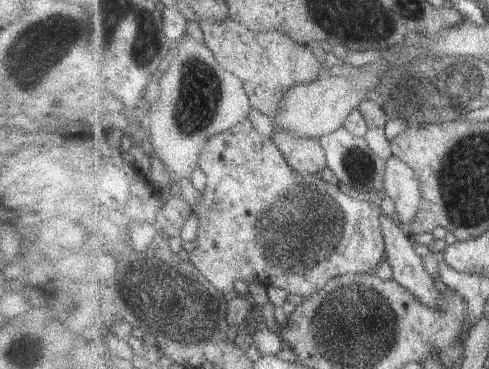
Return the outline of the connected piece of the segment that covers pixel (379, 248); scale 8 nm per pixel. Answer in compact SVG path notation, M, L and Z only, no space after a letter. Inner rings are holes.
M245 119L243 122L237 124L236 127L231 128L231 130L225 131L223 134L217 134L217 136L211 136L211 138L205 142L204 152L201 155L201 168L204 169L202 175L201 196L196 203L191 204L191 215L184 222L180 235L182 236L183 240L185 240L185 242L193 242L193 240L197 240L197 246L189 253L189 261L193 263L198 269L200 269L200 271L211 281L211 284L213 284L213 286L218 288L221 292L232 292L234 290L233 286L235 286L235 282L261 282L263 286L277 286L290 294L296 294L304 298L308 298L313 293L319 292L332 278L348 275L351 273L363 274L374 272L377 269L377 266L381 264L381 260L385 258L386 244L383 242L381 222L381 216L383 216L383 214L381 214L381 208L379 204L375 204L369 200L361 200L355 193L351 193L351 191L343 188L340 184L333 185L325 182L325 180L323 180L319 174L301 174L300 172L297 172L297 170L292 168L292 165L289 164L288 160L285 160L285 156L283 156L281 149L275 144L275 141L272 139L272 137L266 137L265 135L257 132L257 130L253 128L251 120Z

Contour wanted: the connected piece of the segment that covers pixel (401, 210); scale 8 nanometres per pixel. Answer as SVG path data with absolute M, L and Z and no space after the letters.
M395 156L386 161L385 196L394 201L401 224L412 226L421 208L421 184L413 168Z

